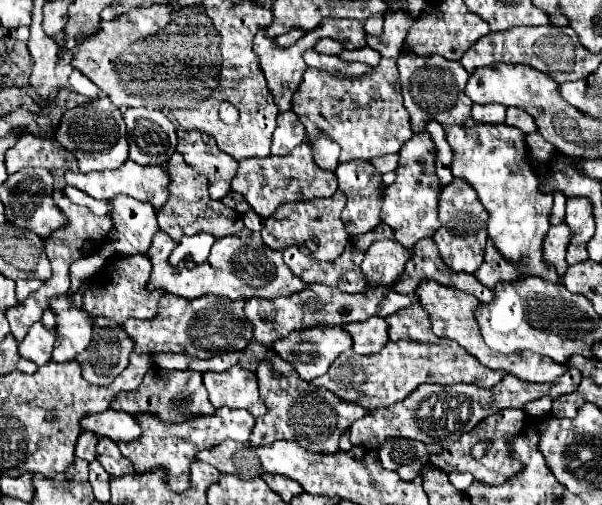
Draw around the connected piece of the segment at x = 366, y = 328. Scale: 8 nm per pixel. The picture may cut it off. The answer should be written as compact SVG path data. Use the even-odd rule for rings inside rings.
M371 316L355 324L345 324L343 328L347 328L347 332L351 334L353 350L357 354L377 354L389 340L387 336L389 326L381 316Z

